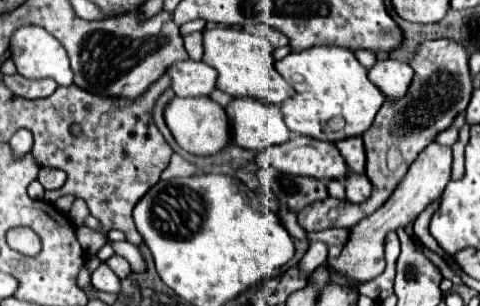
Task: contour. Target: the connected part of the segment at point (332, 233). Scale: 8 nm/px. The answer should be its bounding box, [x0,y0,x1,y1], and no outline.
[310,229,350,245]

